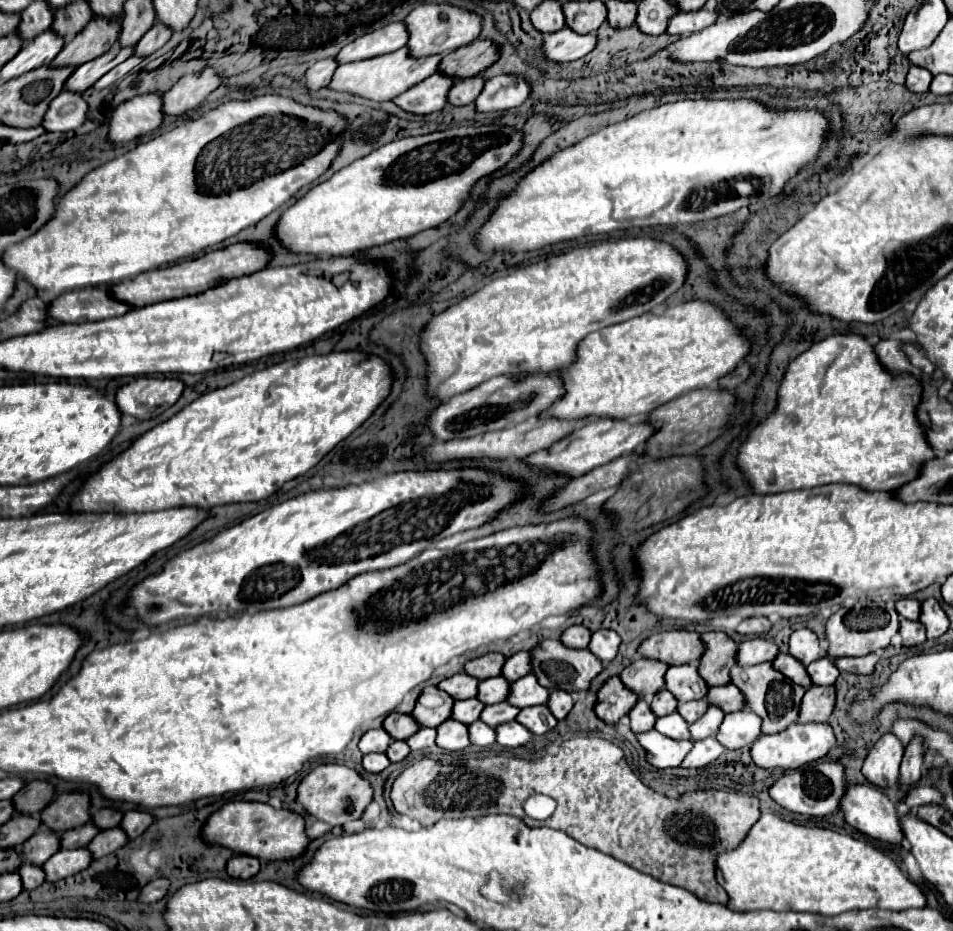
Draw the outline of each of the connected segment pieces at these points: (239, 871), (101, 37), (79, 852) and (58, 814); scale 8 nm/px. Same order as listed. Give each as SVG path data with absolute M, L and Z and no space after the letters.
M235 854L229 862L227 862L227 872L231 878L239 878L239 880L249 880L259 872L259 860L253 856L245 856L245 854Z
M91 18L85 28L73 36L71 42L51 62L53 66L79 66L97 56L105 54L117 44L119 38L119 20L115 18Z
M87 848L59 850L43 864L43 870L45 870L45 876L49 882L57 882L61 878L73 876L73 874L85 870L91 862L93 862L93 856Z
M63 792L59 794L47 810L43 810L41 820L47 828L55 832L65 832L69 828L81 826L91 820L91 798L85 792Z

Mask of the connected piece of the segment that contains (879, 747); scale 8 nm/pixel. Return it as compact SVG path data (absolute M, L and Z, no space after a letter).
M885 734L867 754L861 772L869 784L881 790L891 788L897 784L901 758L903 758L901 742L897 740L895 734Z

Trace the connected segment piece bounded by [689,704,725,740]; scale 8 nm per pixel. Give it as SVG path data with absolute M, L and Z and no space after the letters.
M711 704L709 710L695 724L689 726L691 738L693 740L701 740L701 738L707 738L707 736L715 736L719 726L721 726L721 722L723 722L723 718L725 718L725 712L719 706Z

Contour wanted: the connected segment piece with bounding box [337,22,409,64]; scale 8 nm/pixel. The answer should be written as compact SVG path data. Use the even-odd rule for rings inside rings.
M391 22L391 24L377 28L365 36L359 36L351 44L347 44L337 54L337 60L341 64L345 64L345 62L353 62L353 60L389 54L389 52L405 46L407 40L409 40L409 30L407 30L405 22Z

